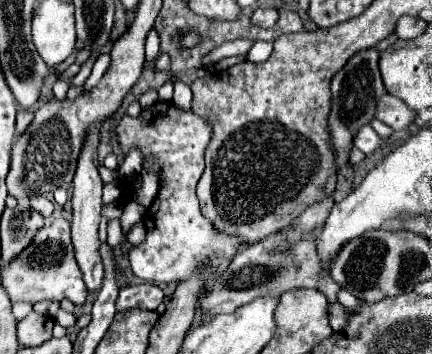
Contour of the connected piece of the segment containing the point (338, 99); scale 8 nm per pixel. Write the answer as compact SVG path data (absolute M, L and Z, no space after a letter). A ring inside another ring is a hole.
M374 48L358 52L352 60L348 60L344 70L340 70L332 80L332 112L328 128L332 134L332 148L336 154L338 168L348 164L348 154L352 148L352 132L356 132L356 128L368 124L374 118L376 100L382 94L386 94L386 90L378 70L378 52Z

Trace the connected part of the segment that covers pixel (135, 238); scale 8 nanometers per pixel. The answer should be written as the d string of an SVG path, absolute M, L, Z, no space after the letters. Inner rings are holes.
M136 222L136 224L134 224L134 228L130 228L130 232L128 232L128 242L130 242L133 246L137 246L142 244L144 236L146 236L146 228L144 223ZM138 226L142 226L142 228L138 228Z

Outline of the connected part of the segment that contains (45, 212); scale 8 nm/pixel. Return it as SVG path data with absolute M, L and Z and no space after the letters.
M40 196L40 198L32 198L30 204L32 204L32 208L34 208L36 212L40 212L44 218L52 216L52 212L54 212L54 204L52 204L48 198L44 198L44 196Z

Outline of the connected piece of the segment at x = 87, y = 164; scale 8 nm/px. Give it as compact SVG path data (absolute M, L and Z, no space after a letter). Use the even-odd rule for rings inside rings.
M100 126L90 128L88 132L88 140L84 142L80 160L78 160L78 170L74 176L74 194L72 194L72 244L74 244L74 254L76 254L76 262L82 270L84 282L88 286L88 290L96 290L102 284L104 278L104 266L100 260L100 238L98 238L98 224L100 224L100 210L102 210L102 178L92 162L92 156L96 154L98 148L98 140L100 140Z

